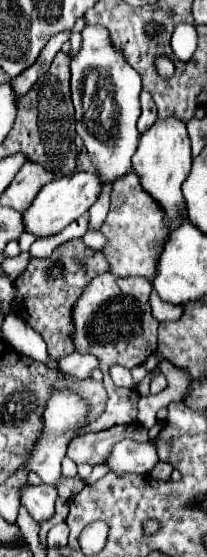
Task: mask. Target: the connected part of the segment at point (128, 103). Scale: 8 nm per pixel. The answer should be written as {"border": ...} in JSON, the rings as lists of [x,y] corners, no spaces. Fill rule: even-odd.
{"border":[[[88,24],[82,30],[82,48],[80,52],[74,56],[72,64],[72,102],[76,108],[76,132],[78,136],[84,140],[86,152],[90,156],[90,160],[94,162],[94,166],[98,168],[100,180],[102,184],[106,182],[114,182],[120,176],[128,174],[132,170],[130,158],[136,152],[138,146],[138,130],[136,130],[136,122],[140,116],[140,92],[142,92],[142,78],[140,74],[126,62],[126,56],[122,56],[122,52],[114,46],[108,28],[102,28],[100,24]],[[104,106],[110,112],[110,106],[120,106],[120,112],[114,112],[110,116],[104,116]]]}

